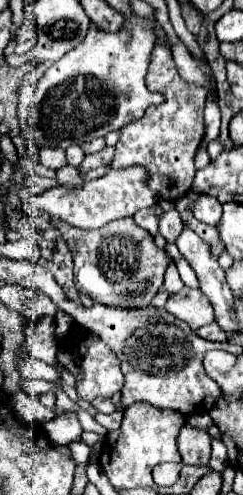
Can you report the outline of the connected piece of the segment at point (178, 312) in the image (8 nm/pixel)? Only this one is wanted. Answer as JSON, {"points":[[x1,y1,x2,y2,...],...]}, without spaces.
{"points":[[184,287,180,293,172,295,164,307,174,317,190,325,190,329,200,329,212,321,212,305,200,289]]}

